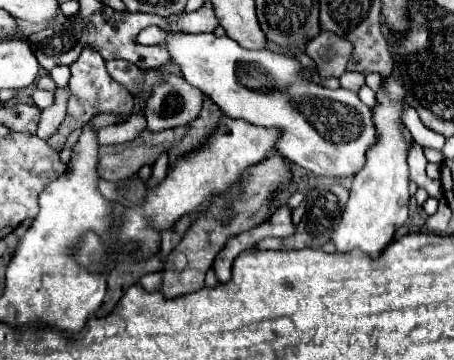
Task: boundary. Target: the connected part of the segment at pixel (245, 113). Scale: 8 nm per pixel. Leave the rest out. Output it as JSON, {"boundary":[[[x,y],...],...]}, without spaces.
{"boundary":[[[157,27],[143,29],[137,39],[139,45],[161,45],[165,43],[173,61],[179,65],[183,79],[191,85],[195,85],[205,97],[211,97],[211,101],[223,111],[223,115],[231,119],[243,119],[257,127],[275,127],[279,129],[279,139],[275,143],[275,149],[281,157],[287,161],[301,165],[303,169],[325,175],[325,177],[347,177],[359,173],[365,161],[365,151],[377,141],[375,137],[375,125],[373,125],[373,113],[371,109],[361,103],[357,93],[347,89],[329,89],[323,85],[317,85],[305,77],[301,77],[301,63],[295,57],[271,53],[267,49],[263,51],[247,51],[239,47],[233,39],[227,35],[217,37],[213,33],[167,33]]]}

